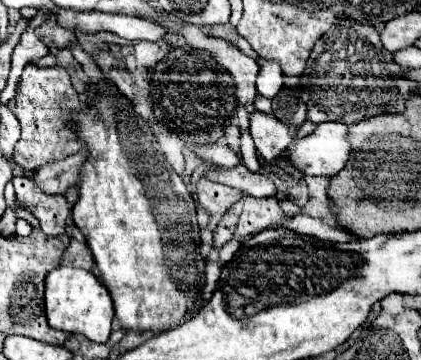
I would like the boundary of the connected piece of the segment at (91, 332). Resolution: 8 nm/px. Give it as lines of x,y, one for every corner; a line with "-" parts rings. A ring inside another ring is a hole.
55,267
45,279
45,311
53,329
81,333
95,343
107,343
113,321
113,301
109,291
87,269

